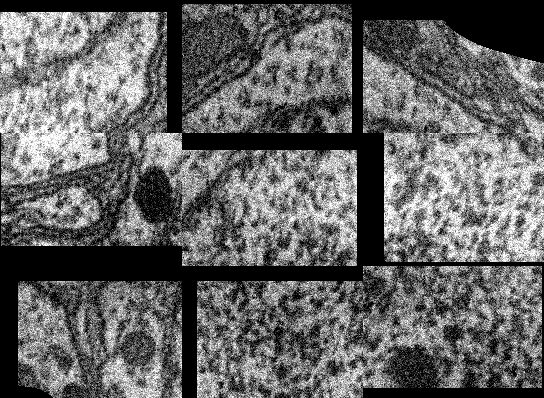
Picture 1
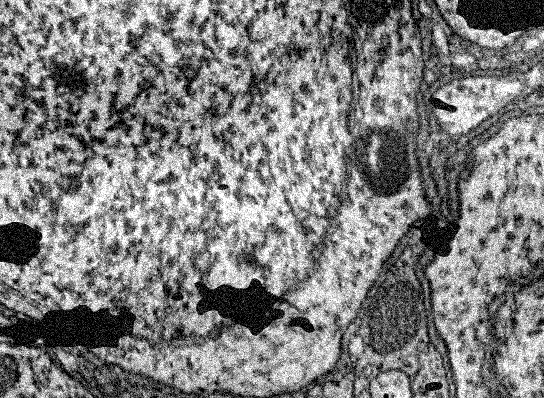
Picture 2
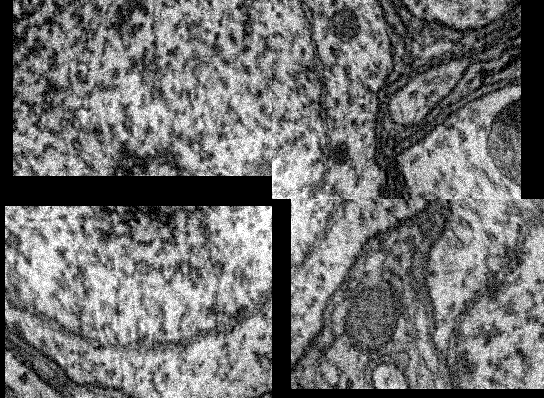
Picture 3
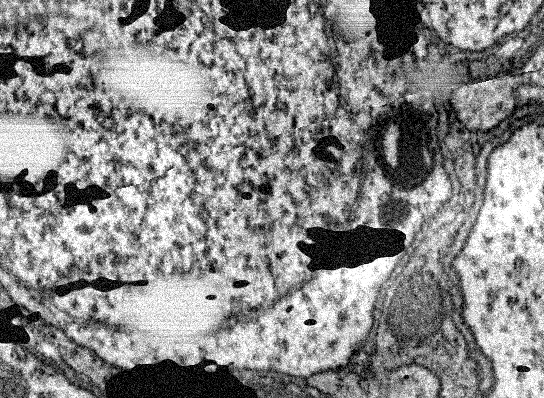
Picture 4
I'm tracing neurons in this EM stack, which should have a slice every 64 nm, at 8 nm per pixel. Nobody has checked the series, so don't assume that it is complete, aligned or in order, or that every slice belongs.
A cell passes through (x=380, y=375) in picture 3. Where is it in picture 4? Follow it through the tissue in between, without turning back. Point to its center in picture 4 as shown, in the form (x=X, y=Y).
(x=413, y=389)

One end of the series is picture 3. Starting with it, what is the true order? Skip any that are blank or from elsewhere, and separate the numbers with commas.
3, 1, 2, 4

